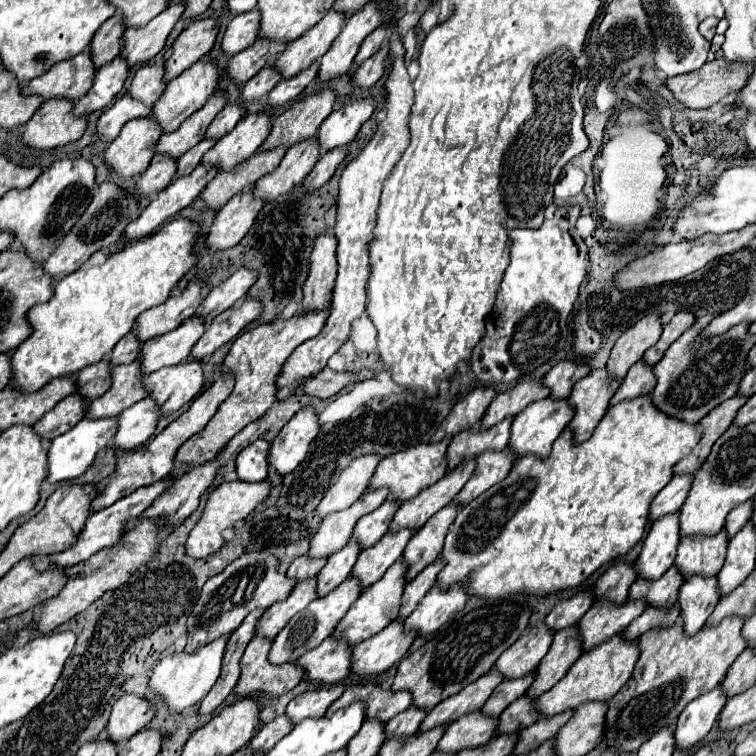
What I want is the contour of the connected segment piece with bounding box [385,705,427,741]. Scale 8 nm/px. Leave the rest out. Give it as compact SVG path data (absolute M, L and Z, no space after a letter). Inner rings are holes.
M411 705L405 713L393 717L393 721L385 725L385 741L387 739L403 739L403 737L415 735L415 731L419 729L419 725L425 719L425 715L427 715L425 711L421 711L415 705Z

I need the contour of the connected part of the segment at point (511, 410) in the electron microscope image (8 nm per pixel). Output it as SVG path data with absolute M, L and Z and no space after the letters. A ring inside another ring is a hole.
M521 381L521 383L517 383L511 391L505 391L505 393L497 395L491 401L489 409L485 411L485 415L481 419L481 429L491 429L499 421L519 415L533 401L545 399L547 393L549 391L543 389L543 385L537 383L537 381Z

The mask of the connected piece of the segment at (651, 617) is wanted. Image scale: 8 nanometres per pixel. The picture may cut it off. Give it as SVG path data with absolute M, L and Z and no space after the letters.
M677 605L673 609L669 609L669 611L665 611L665 609L661 611L661 609L651 607L651 609L645 609L645 613L639 615L621 635L627 641L637 641L643 633L647 633L647 631L651 631L655 627L671 627L677 621L679 621L679 607Z

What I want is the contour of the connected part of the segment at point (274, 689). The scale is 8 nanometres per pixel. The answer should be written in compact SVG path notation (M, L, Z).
M253 637L251 643L247 645L243 657L241 657L241 675L239 675L239 681L235 685L235 693L239 695L239 699L245 699L245 697L255 697L259 693L265 693L269 697L281 697L285 695L287 691L291 691L303 677L303 671L295 665L295 663L287 663L287 665L271 665L267 661L267 653L269 653L269 647L271 647L271 641L263 639L263 637Z

